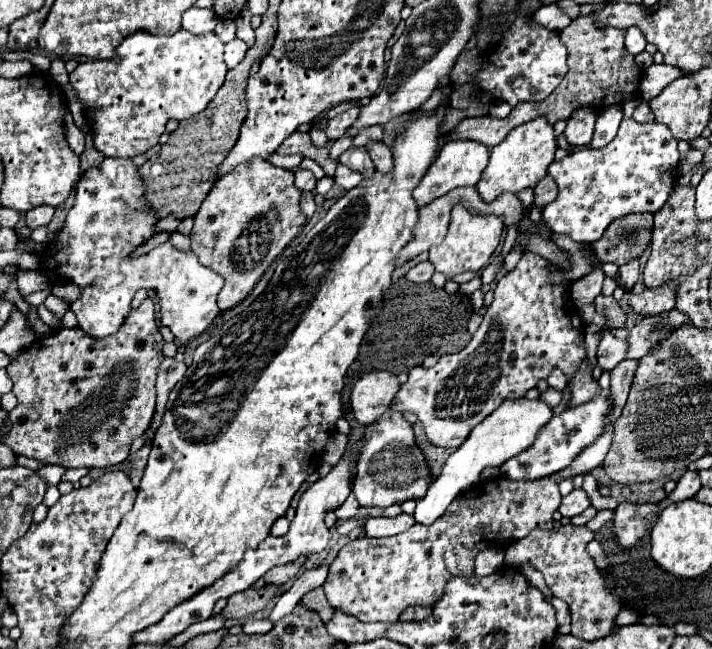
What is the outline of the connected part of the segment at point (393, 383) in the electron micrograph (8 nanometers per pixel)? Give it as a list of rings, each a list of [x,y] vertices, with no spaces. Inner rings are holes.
[[[375,371],[371,375],[363,375],[351,391],[351,407],[357,421],[363,425],[375,423],[395,399],[399,387],[401,383],[395,373]]]

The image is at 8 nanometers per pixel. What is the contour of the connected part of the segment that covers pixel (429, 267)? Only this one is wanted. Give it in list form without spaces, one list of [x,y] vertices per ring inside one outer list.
[[[423,261],[419,265],[415,265],[409,273],[407,273],[407,279],[413,281],[413,283],[425,283],[431,279],[431,275],[435,273],[435,267],[431,261]]]

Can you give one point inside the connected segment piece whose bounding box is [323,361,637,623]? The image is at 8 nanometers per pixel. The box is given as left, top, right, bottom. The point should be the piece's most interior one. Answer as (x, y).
(372, 579)

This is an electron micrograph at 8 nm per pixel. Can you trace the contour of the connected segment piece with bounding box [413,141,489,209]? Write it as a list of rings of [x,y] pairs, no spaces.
[[[449,141],[449,143],[445,143],[439,157],[433,161],[431,169],[423,175],[421,183],[413,189],[413,199],[415,199],[417,207],[419,209],[427,207],[431,201],[447,195],[451,189],[465,187],[465,185],[477,185],[487,163],[489,163],[489,149],[477,141]]]

